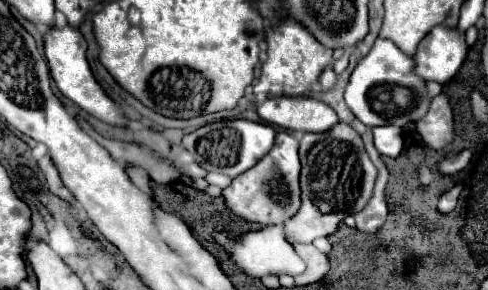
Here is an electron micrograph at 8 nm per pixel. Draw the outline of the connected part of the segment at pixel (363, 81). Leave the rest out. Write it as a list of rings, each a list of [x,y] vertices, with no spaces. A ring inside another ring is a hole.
[[[380,37],[376,39],[372,51],[352,71],[344,97],[346,97],[346,105],[350,107],[350,111],[368,127],[378,127],[378,125],[406,127],[406,125],[412,125],[414,121],[424,117],[424,113],[428,111],[428,105],[430,105],[426,81],[422,77],[416,77],[416,73],[414,73],[414,59],[408,57],[406,53],[402,53],[390,39],[380,39]],[[396,85],[412,89],[416,93],[416,105],[412,107],[412,111],[404,111],[396,117],[388,117],[386,109],[380,103],[386,103],[388,97],[384,97],[384,95],[388,95],[388,89],[392,89]]]

